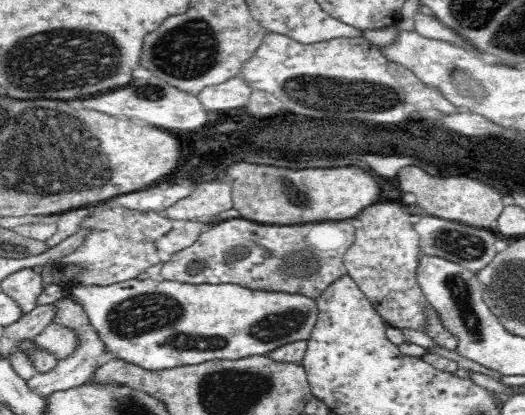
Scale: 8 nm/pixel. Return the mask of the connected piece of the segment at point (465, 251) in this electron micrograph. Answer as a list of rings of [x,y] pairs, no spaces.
[[[432,215],[422,216],[420,222],[413,227],[420,235],[420,248],[423,254],[435,254],[447,258],[475,273],[490,264],[497,253],[494,247],[496,236],[486,230],[470,228],[468,225],[448,219],[442,220]]]

